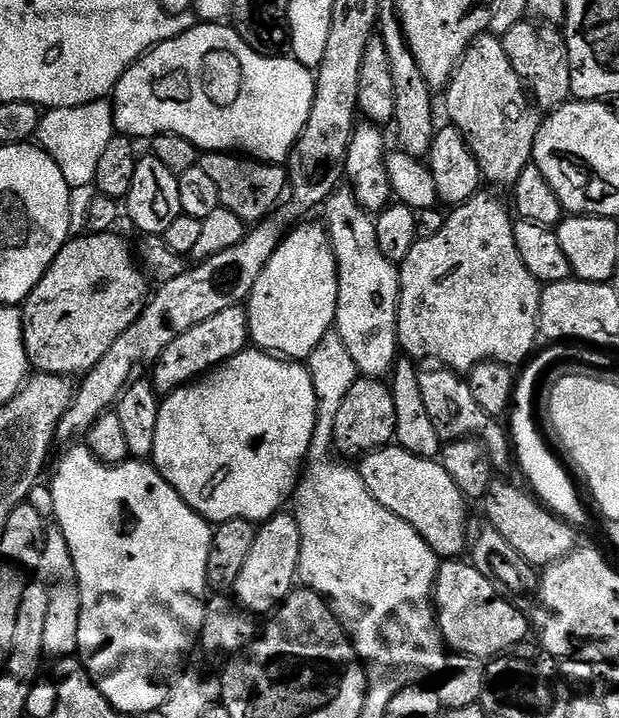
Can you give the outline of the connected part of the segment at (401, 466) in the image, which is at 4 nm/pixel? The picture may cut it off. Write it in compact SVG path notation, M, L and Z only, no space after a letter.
M385 446L377 448L376 451L369 452L367 456L363 457L359 461L358 471L362 482L366 482L366 490L370 490L373 498L382 502L382 506L386 506L386 510L398 514L398 518L402 518L407 524L414 526L414 530L418 530L418 534L422 534L422 538L428 543L430 550L434 550L434 554L439 556L441 561L455 560L461 555L460 551L465 551L468 542L468 521L470 519L468 507L470 504L462 494L462 490L458 490L454 478L450 478L450 474L446 474L439 459L422 458L418 454L410 454L405 448L399 446Z

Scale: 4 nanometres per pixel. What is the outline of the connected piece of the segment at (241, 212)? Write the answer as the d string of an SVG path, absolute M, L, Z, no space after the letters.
M203 153L198 166L217 186L221 207L242 218L245 224L257 224L270 216L288 188L287 169L283 165L266 164L235 153Z

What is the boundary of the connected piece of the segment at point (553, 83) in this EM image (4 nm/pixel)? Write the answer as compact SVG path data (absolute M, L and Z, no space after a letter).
M531 19L518 22L502 37L506 58L518 70L530 89L530 95L537 105L544 110L555 110L573 99L572 83L570 82L570 62L568 61L568 41L563 31L556 26L545 26Z

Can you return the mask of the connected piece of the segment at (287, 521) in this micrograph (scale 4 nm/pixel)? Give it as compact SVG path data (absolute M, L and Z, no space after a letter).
M284 515L271 516L256 528L250 554L247 555L237 580L230 587L233 593L236 592L235 603L249 614L271 613L297 587L300 571L300 524L295 515Z

